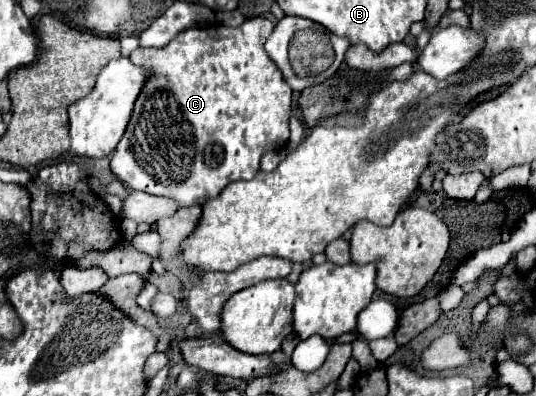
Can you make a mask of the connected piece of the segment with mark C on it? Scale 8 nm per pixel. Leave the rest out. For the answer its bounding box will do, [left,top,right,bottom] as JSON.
[111,17,291,207]

